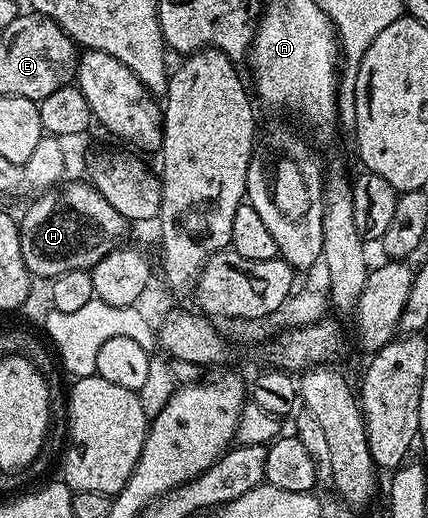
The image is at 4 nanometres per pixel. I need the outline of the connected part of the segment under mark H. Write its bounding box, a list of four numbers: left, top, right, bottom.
[20,180,127,279]

